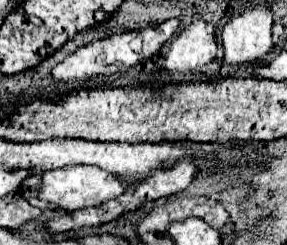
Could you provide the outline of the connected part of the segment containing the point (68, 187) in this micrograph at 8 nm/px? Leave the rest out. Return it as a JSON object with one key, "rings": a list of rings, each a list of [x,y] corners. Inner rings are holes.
{"rings":[[[65,166],[59,170],[43,172],[41,184],[39,184],[39,200],[51,202],[51,204],[55,204],[67,212],[99,206],[111,198],[121,196],[123,192],[125,192],[123,184],[113,174],[99,170],[95,166]]]}

